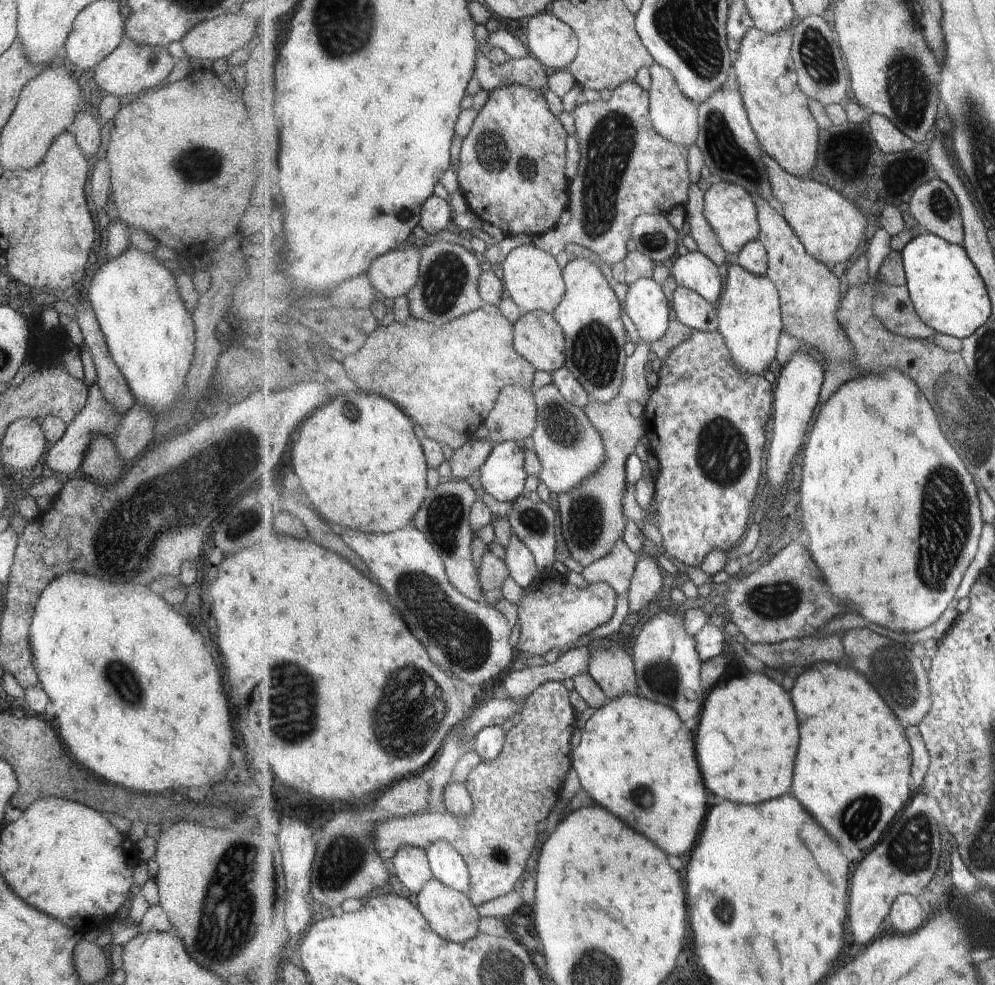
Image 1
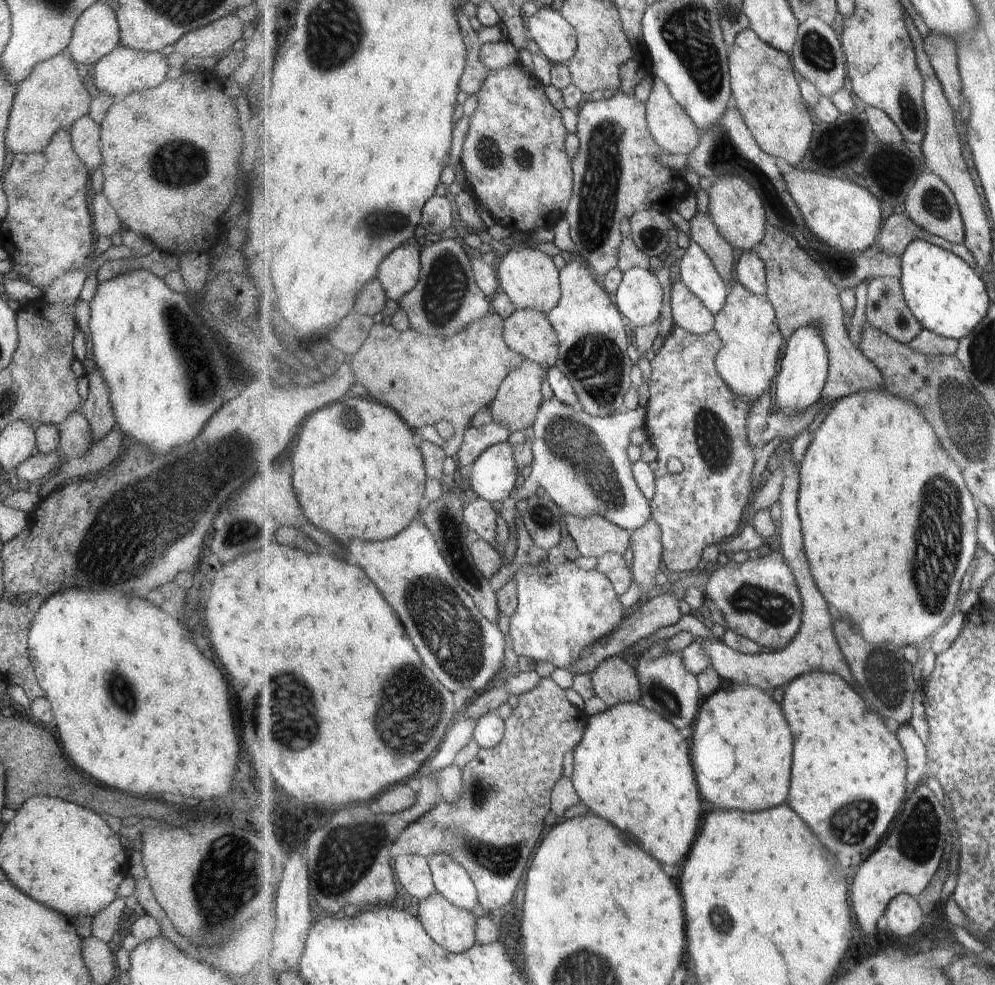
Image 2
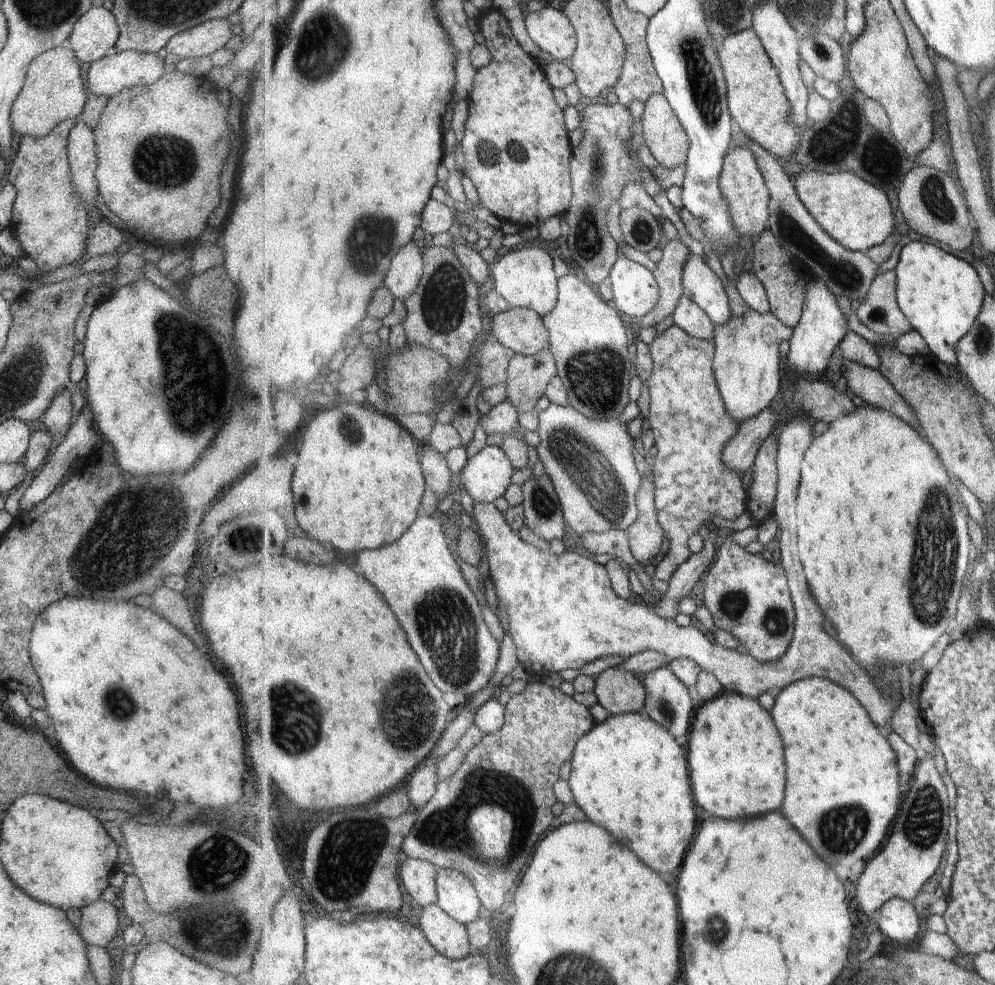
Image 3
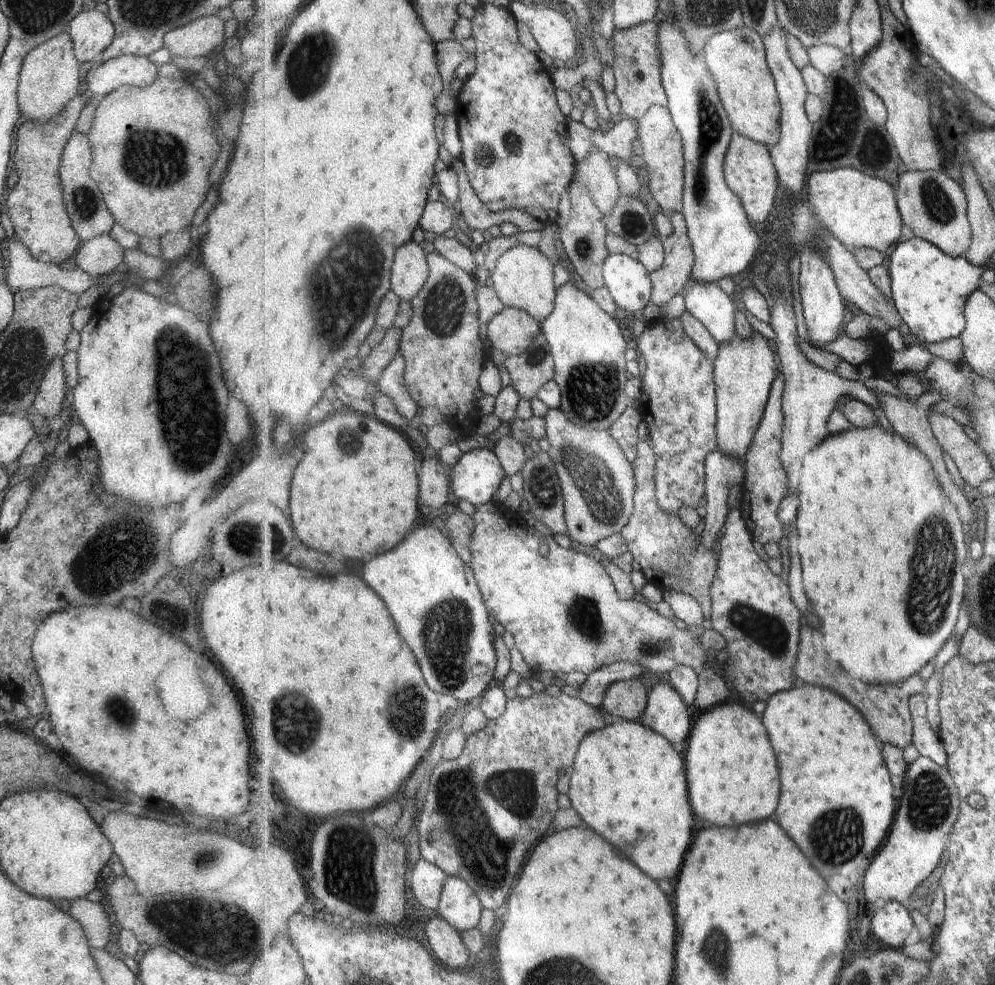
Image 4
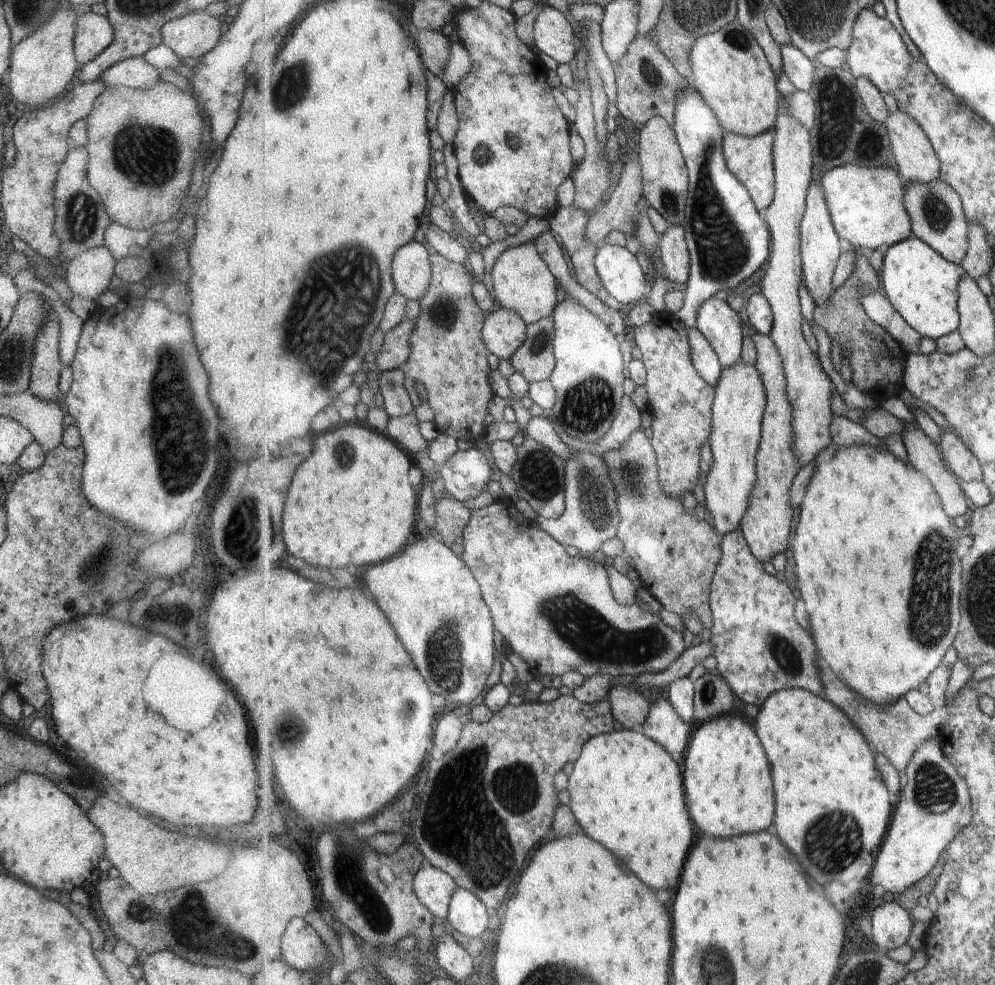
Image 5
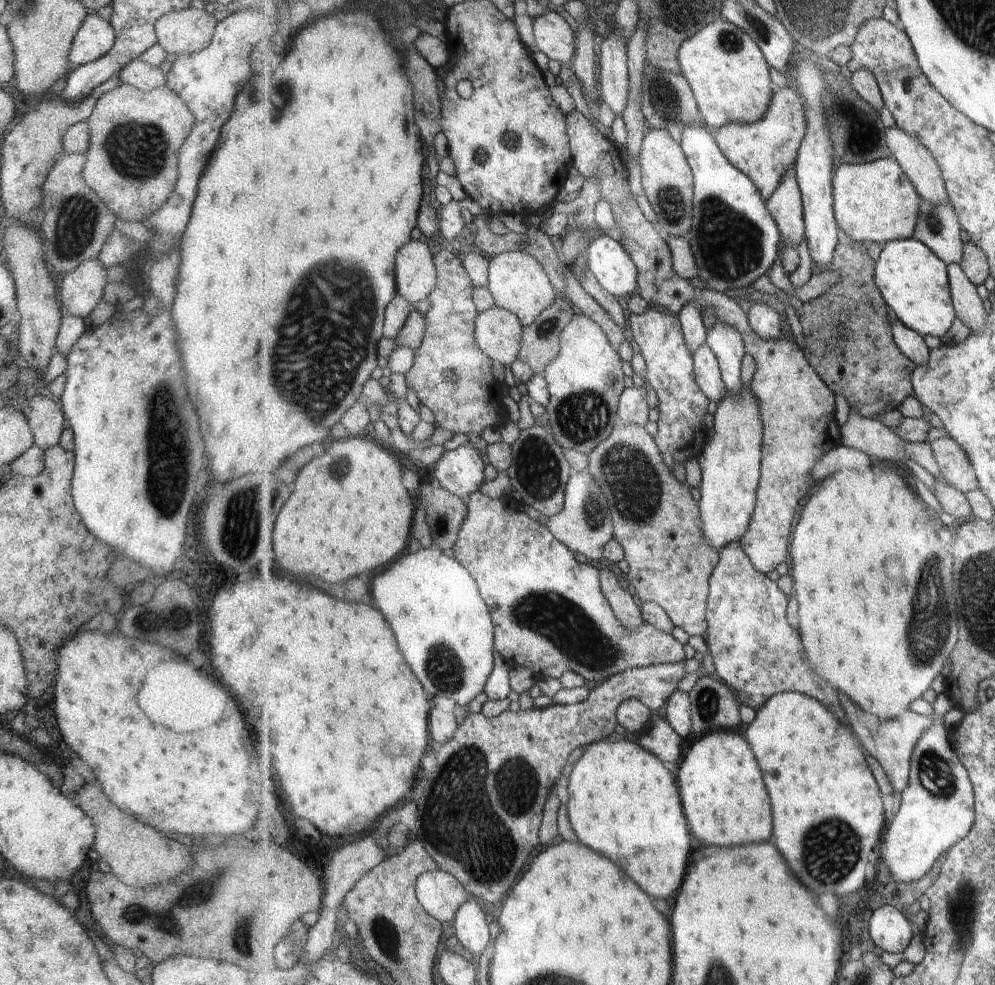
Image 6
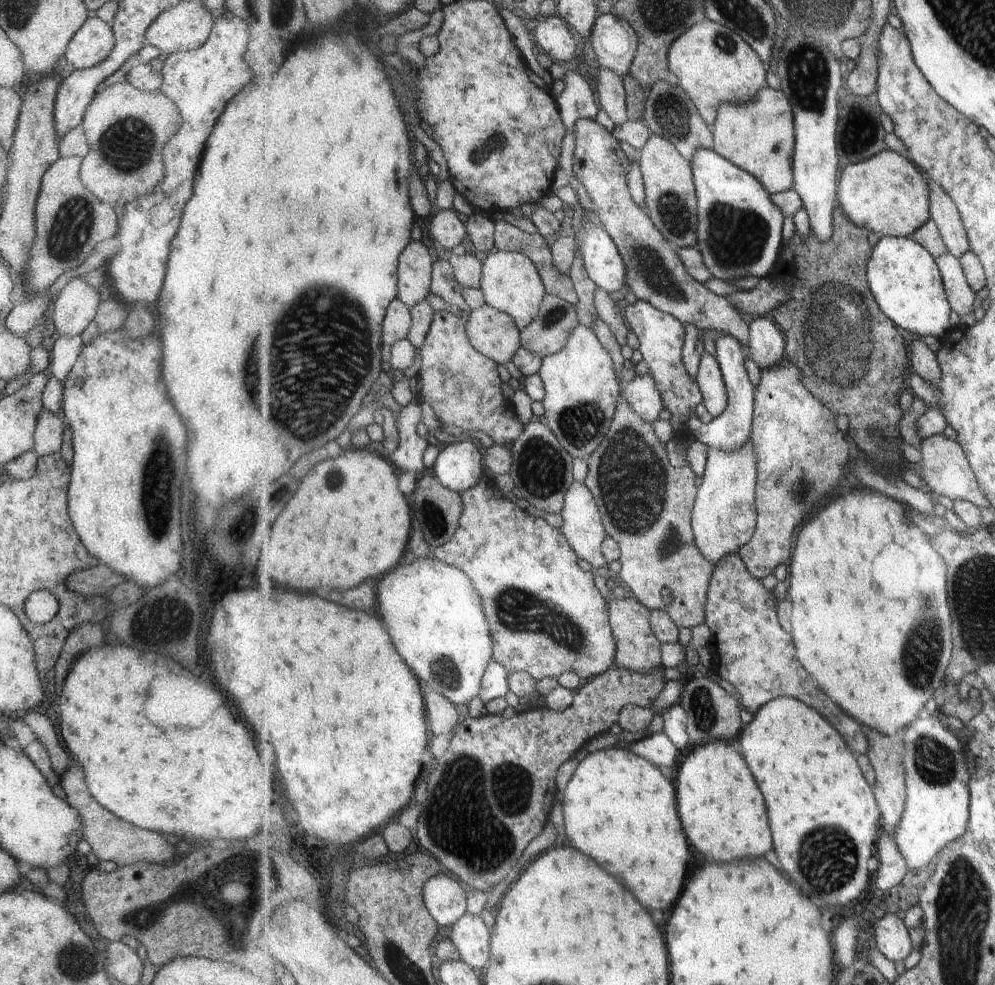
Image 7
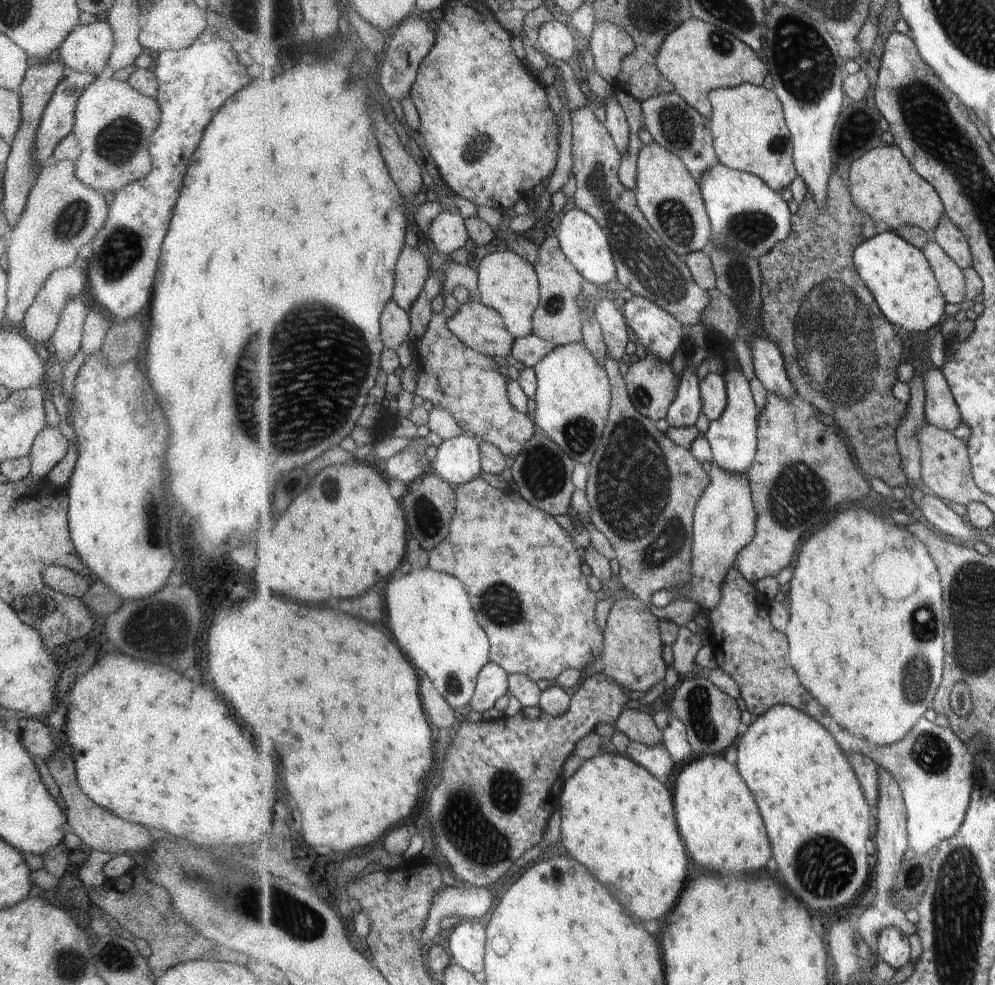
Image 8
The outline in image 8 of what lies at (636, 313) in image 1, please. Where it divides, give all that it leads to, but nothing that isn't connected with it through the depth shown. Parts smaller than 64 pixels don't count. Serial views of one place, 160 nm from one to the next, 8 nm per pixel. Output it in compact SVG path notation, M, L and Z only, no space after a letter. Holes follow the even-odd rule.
M569 208L560 222L560 227L554 233L562 245L563 252L571 264L578 269L584 279L593 282L601 289L604 289L609 282L618 280L618 272L614 262L613 250L610 246L610 240L605 234L605 230L598 224L593 216L587 214L582 209Z

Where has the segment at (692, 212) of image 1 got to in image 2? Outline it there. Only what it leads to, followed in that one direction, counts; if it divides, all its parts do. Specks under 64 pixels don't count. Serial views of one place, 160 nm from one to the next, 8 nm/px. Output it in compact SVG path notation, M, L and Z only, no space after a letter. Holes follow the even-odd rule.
M698 213L690 221L690 236L707 252L721 279L727 288L733 288L733 272L736 272L736 262L733 259L732 245L719 233L717 226L709 215Z

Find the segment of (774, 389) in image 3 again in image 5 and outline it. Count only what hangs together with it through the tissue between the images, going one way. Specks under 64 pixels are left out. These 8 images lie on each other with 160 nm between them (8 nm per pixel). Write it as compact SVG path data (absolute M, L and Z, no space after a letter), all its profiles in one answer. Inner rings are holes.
M739 359L738 363L723 366L716 386L714 424L709 440L715 464L705 483L705 506L721 537L740 529L742 518L750 507L750 498L758 482L757 458L762 443L766 404L766 388L756 361Z

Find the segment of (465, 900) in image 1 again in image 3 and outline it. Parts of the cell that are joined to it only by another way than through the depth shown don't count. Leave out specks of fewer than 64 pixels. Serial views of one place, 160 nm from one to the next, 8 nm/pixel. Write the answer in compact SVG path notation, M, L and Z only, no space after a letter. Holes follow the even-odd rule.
M439 903L422 909L420 929L440 953L450 959L462 959L474 953L468 928L446 913Z

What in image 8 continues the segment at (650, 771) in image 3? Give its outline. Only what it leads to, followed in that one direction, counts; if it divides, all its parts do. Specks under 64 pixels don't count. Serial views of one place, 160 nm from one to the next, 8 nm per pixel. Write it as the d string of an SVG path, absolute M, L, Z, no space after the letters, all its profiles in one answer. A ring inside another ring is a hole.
M602 752L585 761L575 776L564 782L564 793L559 794L559 798L561 844L583 866L591 868L591 872L611 888L615 898L631 908L641 920L649 922L665 918L679 902L689 868L689 856L679 834L671 792L651 772L625 754Z

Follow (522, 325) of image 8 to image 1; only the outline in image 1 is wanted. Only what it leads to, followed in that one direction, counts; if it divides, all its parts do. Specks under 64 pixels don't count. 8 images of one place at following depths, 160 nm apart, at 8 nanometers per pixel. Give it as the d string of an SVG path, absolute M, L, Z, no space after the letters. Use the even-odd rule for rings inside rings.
M533 243L512 250L502 264L502 278L506 293L522 308L524 313L545 311L553 314L566 295L563 269L554 255L537 248Z

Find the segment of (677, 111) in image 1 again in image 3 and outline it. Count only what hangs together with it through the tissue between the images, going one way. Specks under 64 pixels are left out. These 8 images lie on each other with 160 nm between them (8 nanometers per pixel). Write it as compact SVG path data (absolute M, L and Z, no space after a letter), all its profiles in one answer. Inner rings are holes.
M664 94L651 96L641 117L645 146L661 166L673 170L688 159L690 136Z

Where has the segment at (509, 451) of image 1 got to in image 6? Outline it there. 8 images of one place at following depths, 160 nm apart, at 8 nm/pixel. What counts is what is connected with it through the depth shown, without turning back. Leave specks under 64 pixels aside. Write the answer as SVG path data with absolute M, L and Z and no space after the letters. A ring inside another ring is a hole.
M472 441L445 452L435 468L436 480L454 496L466 500L485 482L487 461Z

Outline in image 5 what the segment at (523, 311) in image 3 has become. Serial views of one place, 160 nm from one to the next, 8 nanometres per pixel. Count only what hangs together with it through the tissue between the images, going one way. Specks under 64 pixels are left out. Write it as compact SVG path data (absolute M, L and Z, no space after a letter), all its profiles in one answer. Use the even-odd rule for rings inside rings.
M501 306L486 317L482 333L490 352L509 361L526 343L528 324L517 311Z

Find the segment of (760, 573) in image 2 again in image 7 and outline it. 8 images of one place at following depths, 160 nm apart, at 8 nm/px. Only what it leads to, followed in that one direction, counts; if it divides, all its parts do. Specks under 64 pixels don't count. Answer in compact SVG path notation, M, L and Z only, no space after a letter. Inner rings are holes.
M731 553L721 560L714 568L714 576L710 580L710 591L706 604L707 621L705 623L714 635L714 644L710 647L712 653L710 671L717 673L736 688L742 698L744 708L753 715L756 716L759 709L765 707L773 699L795 697L797 700L809 704L811 708L815 708L817 712L821 712L828 721L831 720L831 724L835 724L835 728L842 733L844 740L848 742L855 754L868 754L870 744L867 742L868 738L865 738L865 734L861 732L861 724L855 722L855 718L847 716L847 712L843 712L843 708L837 706L819 688L819 684L815 684L813 676L795 658L797 650L793 644L793 636L779 622L778 604L775 594L763 586L761 579L755 578L749 572L739 553Z

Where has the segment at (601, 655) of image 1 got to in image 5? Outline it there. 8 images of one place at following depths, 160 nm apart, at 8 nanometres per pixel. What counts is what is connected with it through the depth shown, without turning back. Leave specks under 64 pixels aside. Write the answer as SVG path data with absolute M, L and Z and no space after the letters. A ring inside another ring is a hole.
M615 685L608 698L616 720L625 729L634 729L646 723L652 704L628 685Z

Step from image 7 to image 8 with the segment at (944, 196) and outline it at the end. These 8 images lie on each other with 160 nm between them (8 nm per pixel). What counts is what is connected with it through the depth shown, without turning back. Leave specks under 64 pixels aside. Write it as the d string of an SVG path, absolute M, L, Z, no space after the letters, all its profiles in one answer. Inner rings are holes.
M943 216L942 222L933 232L933 237L961 269L967 270L974 266L972 248L967 238L949 216Z

